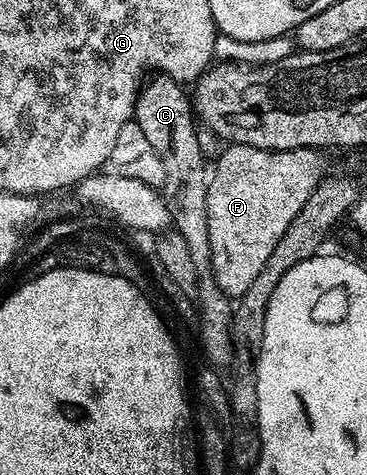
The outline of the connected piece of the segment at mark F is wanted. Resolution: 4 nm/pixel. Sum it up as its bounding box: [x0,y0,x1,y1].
[206,142,328,300]

